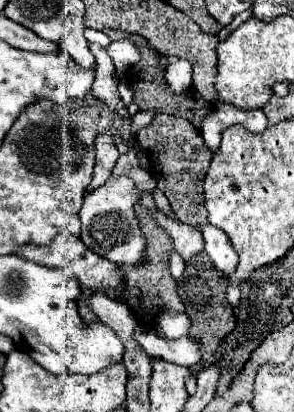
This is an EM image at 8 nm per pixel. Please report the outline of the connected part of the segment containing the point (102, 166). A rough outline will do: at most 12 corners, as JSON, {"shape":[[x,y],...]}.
{"shape":[[111,134],[95,138],[89,192],[107,182],[119,152]]}

